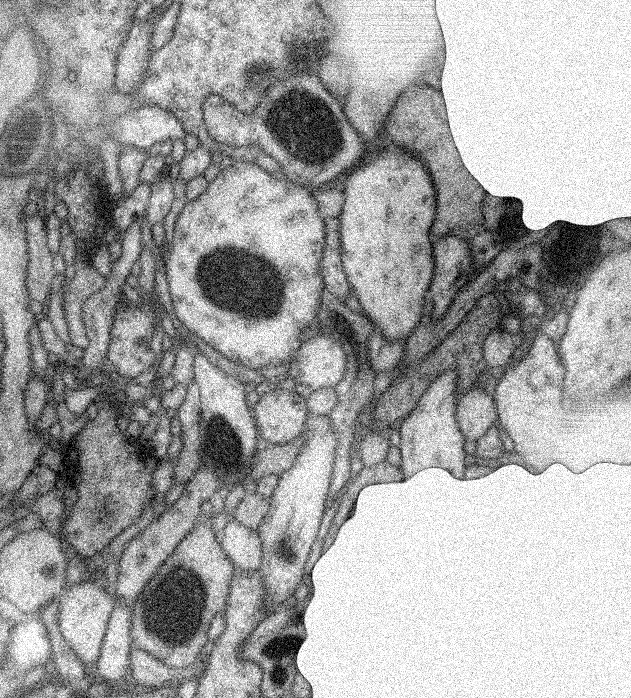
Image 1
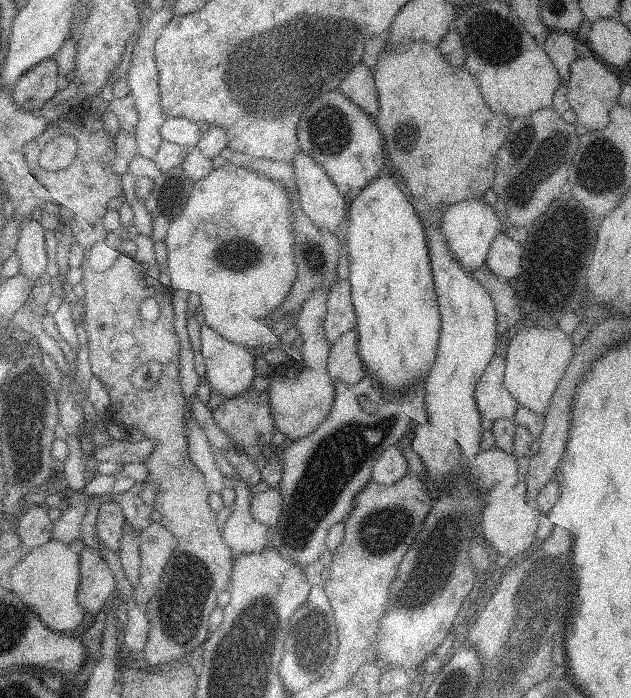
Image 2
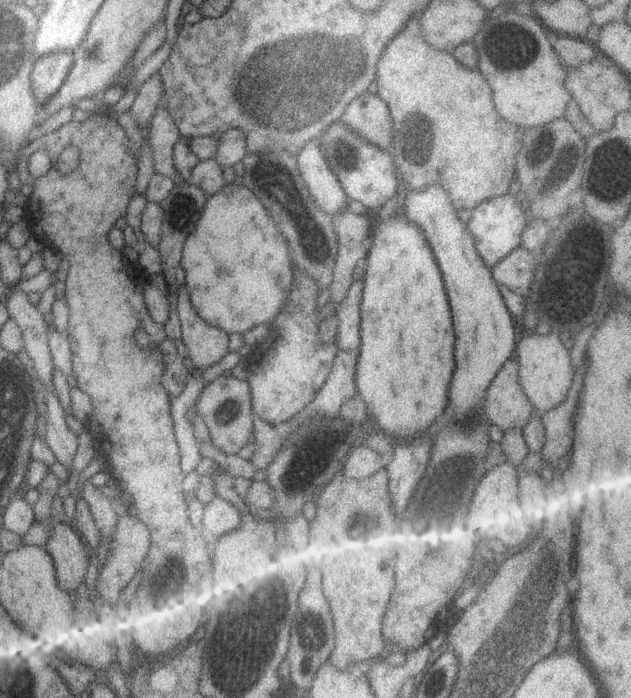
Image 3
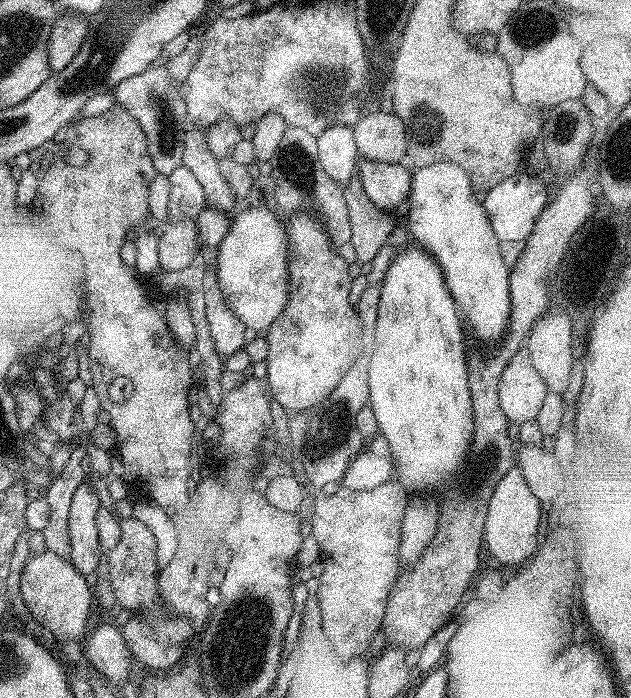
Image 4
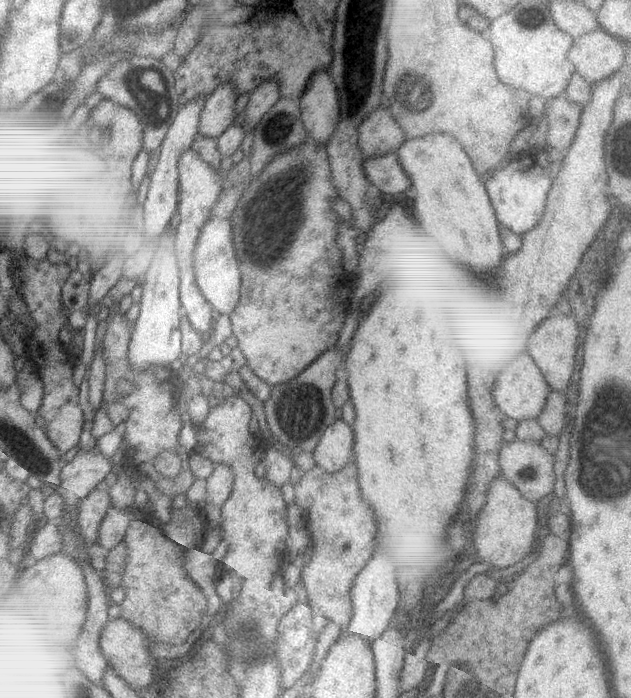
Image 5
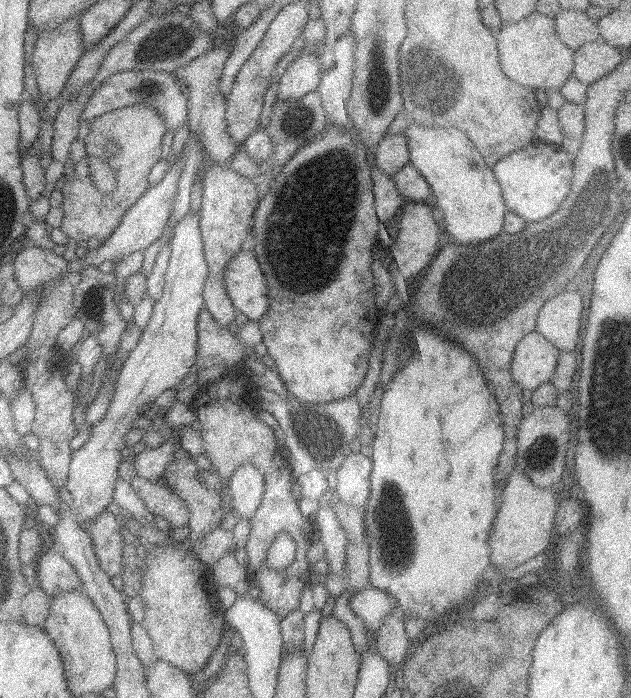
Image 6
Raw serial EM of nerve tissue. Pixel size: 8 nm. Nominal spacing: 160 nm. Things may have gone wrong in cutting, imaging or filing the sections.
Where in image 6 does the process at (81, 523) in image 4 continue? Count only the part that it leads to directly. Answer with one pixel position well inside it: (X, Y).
(159, 361)

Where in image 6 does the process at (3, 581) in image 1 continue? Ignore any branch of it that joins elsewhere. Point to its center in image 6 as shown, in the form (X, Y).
(76, 630)

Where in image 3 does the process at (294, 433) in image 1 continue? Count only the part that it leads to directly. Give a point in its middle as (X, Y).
(286, 372)

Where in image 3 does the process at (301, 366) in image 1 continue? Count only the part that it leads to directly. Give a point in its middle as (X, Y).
(348, 337)

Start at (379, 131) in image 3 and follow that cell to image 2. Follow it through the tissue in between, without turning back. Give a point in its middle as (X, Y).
(358, 86)

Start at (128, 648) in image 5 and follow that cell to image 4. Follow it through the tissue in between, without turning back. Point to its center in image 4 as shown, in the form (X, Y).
(107, 650)

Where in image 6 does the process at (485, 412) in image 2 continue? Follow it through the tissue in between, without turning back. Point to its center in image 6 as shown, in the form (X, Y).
(534, 360)

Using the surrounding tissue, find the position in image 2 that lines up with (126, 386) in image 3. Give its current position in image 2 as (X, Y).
(151, 393)

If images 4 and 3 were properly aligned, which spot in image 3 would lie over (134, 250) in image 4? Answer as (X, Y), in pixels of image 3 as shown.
(120, 247)

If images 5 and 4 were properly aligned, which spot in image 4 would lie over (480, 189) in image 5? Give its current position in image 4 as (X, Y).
(482, 198)

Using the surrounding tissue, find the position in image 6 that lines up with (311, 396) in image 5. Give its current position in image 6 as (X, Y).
(338, 427)

